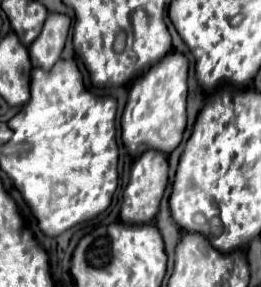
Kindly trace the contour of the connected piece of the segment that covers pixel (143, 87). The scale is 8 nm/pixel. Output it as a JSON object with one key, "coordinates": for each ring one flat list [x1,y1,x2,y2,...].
{"coordinates":[[171,51,159,67,151,67,151,71,143,73,129,87,129,99,121,117,123,145,131,159,141,157,145,151,161,151,171,155,181,139,187,125,187,59]]}

